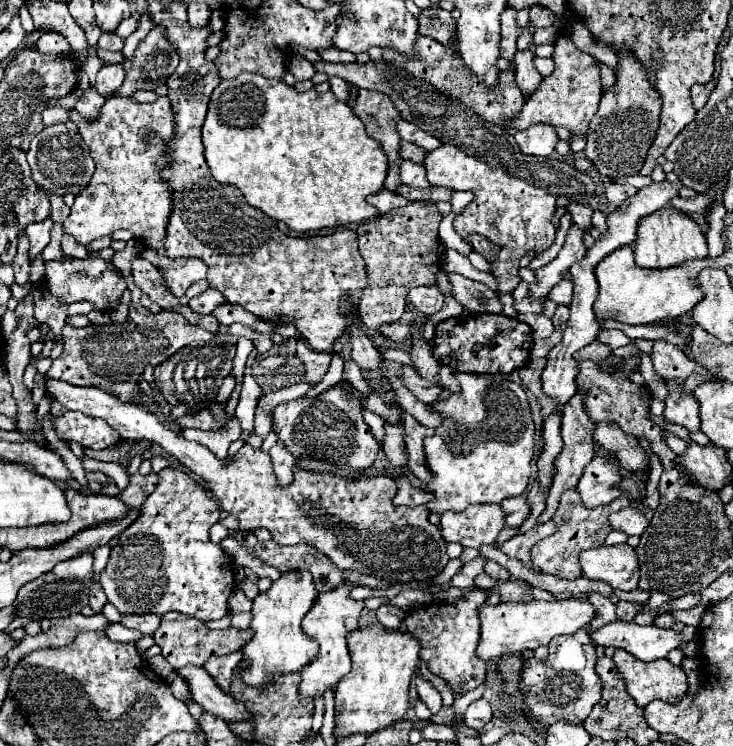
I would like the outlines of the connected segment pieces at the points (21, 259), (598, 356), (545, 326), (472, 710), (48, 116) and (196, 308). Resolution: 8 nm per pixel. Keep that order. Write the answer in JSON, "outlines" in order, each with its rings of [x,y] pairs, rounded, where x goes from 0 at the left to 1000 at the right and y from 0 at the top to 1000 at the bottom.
{"outlines":[[[[33,311],[27,314],[25,340],[16,351],[16,359],[19,359],[19,367],[22,367],[22,381],[41,383],[41,346],[38,346],[38,322],[35,322]]],[[[816,456],[805,458],[794,469],[783,472],[783,483],[810,483],[810,485],[824,485],[832,477],[832,464],[821,461]]],[[[707,421],[704,424],[707,429],[718,432],[726,445],[729,445],[729,453],[750,453],[753,445],[756,445],[756,434],[750,426],[739,424],[739,421]]],[[[652,936],[647,938],[636,957],[633,957],[633,968],[641,973],[641,976],[649,976],[655,979],[666,965],[671,962],[671,949],[668,949],[668,941],[663,936]]],[[[63,145],[57,150],[57,166],[60,169],[71,169],[79,164],[90,164],[93,161],[93,147],[90,145]]],[[[284,386],[284,389],[278,389],[273,397],[262,399],[262,402],[256,405],[256,410],[259,410],[262,418],[267,418],[267,421],[289,421],[289,416],[292,416],[295,410],[300,410],[303,405],[306,405],[306,397],[297,397],[297,391],[292,391],[289,386]]]]}

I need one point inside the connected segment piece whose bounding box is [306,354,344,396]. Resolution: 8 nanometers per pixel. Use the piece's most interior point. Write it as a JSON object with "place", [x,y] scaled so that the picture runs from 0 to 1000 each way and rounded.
{"place":[457,497]}

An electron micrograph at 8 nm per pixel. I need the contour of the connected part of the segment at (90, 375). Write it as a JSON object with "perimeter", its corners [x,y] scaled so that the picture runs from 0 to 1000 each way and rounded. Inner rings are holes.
{"perimeter":[[[177,408],[177,424],[172,434],[145,434],[145,437],[117,437],[101,440],[87,437],[87,472],[71,485],[65,496],[68,507],[87,509],[104,517],[134,517],[166,539],[188,539],[191,517],[188,504],[196,496],[196,488],[218,488],[229,483],[237,472],[259,458],[284,458],[289,453],[278,440],[259,434],[248,421],[235,416],[221,416],[207,421],[194,408]]]}

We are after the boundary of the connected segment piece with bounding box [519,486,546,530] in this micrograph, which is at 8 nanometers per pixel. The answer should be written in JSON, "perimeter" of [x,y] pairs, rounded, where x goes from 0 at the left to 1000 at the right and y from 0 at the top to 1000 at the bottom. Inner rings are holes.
{"perimeter":[[[726,651],[726,657],[720,660],[720,676],[723,676],[723,690],[708,706],[708,710],[723,710],[730,702],[737,686],[742,684],[745,676],[745,665],[734,657],[734,651]]]}

